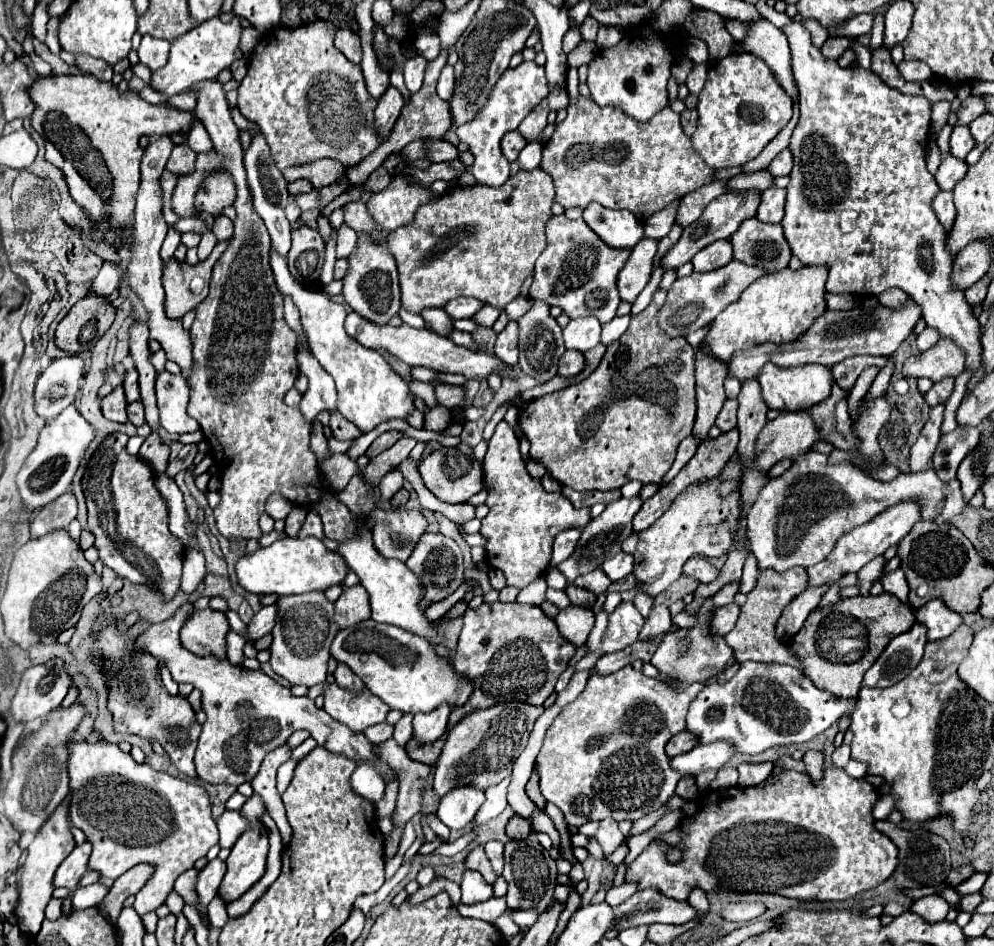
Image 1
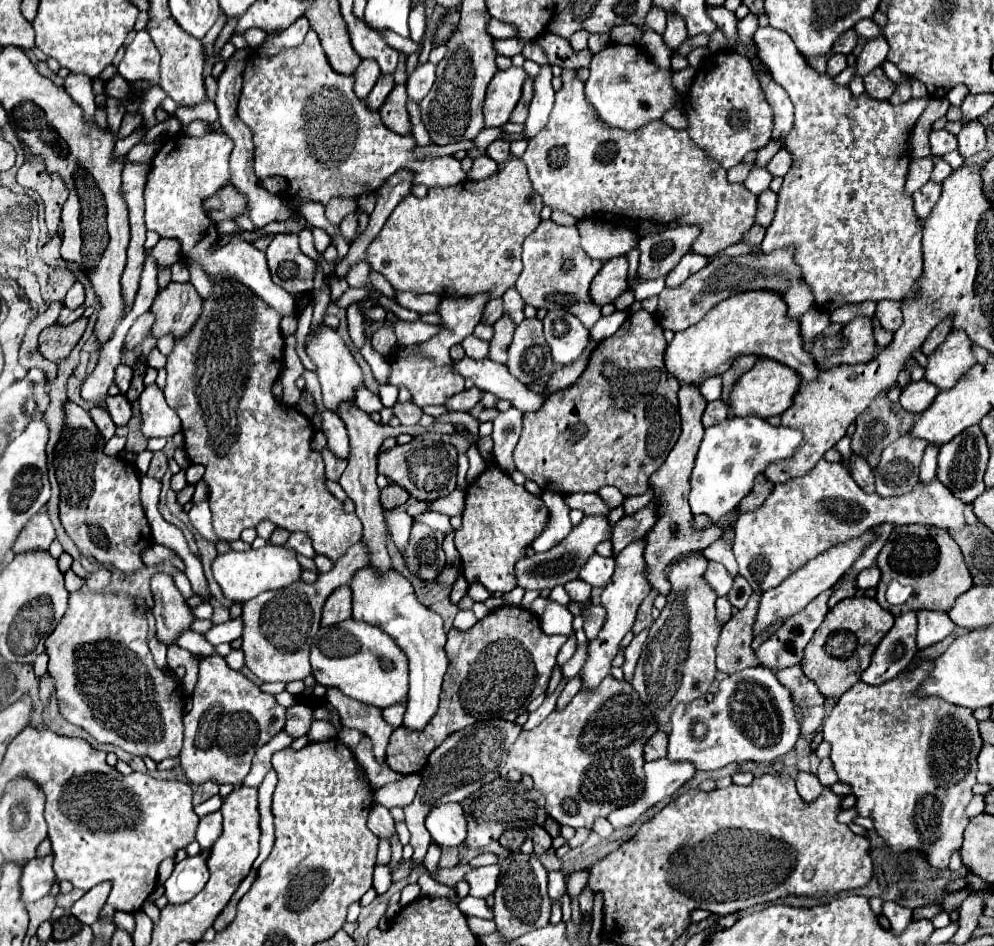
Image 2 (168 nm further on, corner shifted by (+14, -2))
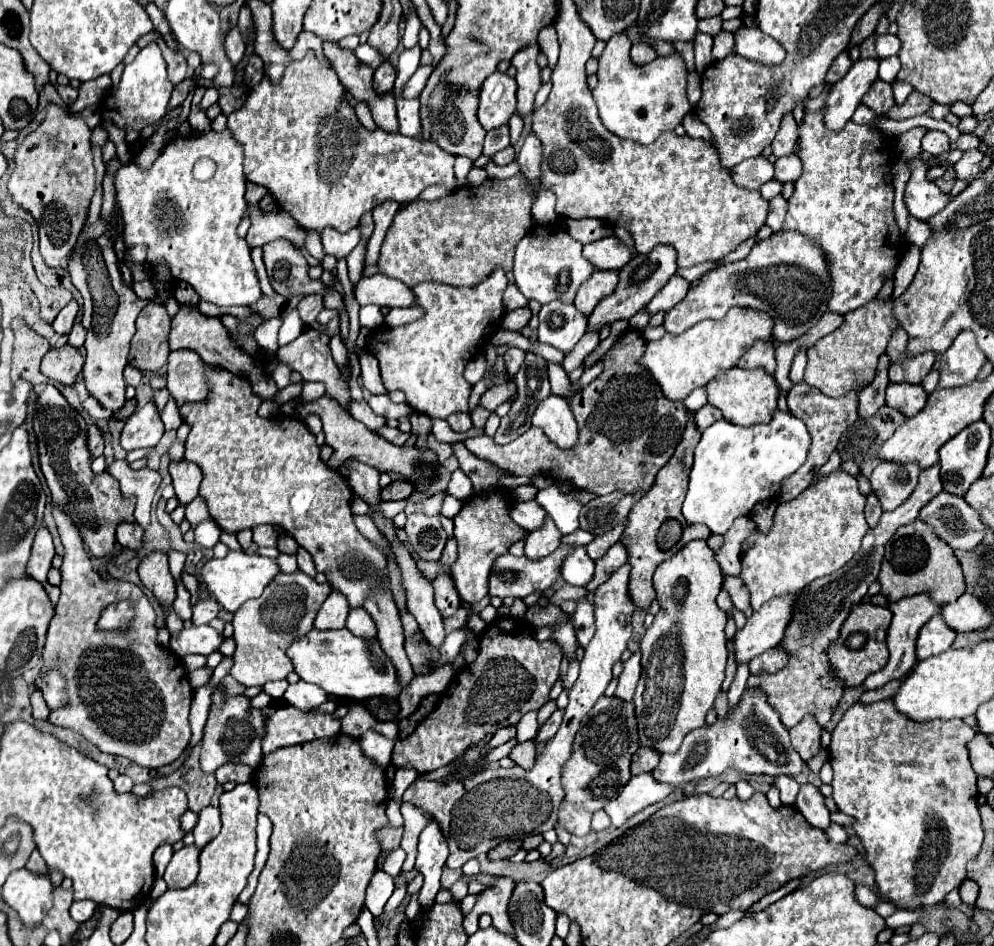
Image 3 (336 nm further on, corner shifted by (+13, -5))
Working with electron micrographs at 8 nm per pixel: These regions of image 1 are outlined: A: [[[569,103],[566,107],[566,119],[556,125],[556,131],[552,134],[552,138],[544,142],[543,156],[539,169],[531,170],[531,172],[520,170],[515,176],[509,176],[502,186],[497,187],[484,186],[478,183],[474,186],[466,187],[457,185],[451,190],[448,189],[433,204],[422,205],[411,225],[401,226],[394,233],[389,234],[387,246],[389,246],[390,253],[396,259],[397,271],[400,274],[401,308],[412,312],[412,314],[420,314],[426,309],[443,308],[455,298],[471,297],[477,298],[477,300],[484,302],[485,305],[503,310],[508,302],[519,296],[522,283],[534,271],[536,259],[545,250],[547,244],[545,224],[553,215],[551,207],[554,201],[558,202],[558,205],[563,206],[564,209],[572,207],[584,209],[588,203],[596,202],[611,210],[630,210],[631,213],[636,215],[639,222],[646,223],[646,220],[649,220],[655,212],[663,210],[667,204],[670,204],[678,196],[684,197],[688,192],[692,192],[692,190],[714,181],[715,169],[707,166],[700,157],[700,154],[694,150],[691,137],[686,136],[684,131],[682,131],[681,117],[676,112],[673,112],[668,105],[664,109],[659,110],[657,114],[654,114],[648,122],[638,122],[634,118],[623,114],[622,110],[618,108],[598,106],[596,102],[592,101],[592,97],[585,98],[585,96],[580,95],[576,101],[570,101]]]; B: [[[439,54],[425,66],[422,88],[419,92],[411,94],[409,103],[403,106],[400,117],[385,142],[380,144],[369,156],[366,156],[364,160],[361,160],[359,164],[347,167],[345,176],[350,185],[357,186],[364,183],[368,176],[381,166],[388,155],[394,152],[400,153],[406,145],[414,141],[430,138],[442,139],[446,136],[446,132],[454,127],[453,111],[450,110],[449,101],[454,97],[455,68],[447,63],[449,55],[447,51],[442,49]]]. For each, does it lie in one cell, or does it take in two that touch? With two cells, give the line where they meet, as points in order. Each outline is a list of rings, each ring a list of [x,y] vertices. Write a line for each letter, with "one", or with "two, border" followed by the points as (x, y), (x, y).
A: two, border (539, 169), (543, 169), (550, 176), (554, 186), (555, 200)
B: two, border (446, 62), (435, 80), (435, 92), (439, 97), (448, 101)

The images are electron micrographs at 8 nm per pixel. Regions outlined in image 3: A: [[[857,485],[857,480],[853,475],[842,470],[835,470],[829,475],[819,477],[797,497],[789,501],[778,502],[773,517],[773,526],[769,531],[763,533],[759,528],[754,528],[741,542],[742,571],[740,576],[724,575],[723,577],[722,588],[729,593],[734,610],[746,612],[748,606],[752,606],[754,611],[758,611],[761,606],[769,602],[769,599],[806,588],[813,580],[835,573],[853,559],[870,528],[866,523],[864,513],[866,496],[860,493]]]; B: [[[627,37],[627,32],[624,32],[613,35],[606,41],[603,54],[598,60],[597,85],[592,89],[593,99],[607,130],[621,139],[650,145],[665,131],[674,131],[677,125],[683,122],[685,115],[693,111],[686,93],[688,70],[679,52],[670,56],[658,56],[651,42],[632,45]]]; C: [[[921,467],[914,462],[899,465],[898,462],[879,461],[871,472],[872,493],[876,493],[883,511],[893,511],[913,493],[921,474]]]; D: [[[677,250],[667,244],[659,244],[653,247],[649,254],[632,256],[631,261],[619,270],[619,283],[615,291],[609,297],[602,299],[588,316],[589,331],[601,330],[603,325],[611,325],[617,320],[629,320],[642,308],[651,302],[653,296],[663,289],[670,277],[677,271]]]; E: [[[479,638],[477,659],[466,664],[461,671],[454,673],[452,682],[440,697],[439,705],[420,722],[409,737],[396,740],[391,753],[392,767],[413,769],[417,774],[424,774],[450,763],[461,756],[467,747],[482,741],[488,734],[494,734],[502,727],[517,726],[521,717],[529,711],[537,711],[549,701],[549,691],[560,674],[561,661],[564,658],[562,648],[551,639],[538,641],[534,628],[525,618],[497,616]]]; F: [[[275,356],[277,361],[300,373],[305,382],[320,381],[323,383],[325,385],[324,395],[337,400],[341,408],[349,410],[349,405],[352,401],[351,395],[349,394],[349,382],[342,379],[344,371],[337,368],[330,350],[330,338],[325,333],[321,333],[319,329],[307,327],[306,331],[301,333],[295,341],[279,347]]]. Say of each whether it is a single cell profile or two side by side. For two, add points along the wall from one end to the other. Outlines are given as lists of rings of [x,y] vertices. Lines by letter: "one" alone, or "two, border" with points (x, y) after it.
A: two, border (740, 575), (749, 593), (750, 605)
B: two, border (632, 45), (629, 54), (638, 64), (651, 62), (657, 55)
C: one
D: one
E: one
F: one

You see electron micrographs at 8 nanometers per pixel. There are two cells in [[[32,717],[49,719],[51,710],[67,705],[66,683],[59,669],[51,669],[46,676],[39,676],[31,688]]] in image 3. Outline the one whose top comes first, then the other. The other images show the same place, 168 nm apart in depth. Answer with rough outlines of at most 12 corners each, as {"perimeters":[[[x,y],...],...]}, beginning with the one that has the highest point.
{"perimeters":[[[59,669],[39,676],[34,686],[50,710],[67,705]],[[31,688],[32,717],[49,719],[51,710],[46,705],[42,692]]]}

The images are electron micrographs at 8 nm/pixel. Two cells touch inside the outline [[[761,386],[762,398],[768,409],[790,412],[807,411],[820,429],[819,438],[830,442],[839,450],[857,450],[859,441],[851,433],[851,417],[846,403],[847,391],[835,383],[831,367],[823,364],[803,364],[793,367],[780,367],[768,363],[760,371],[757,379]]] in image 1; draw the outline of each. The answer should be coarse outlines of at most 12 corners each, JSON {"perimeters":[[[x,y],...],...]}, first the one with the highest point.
{"perimeters":[[[780,367],[757,381],[768,409],[807,411],[826,400],[831,367]],[[833,384],[830,396],[808,415],[819,438],[839,450],[857,450],[847,391]]]}

